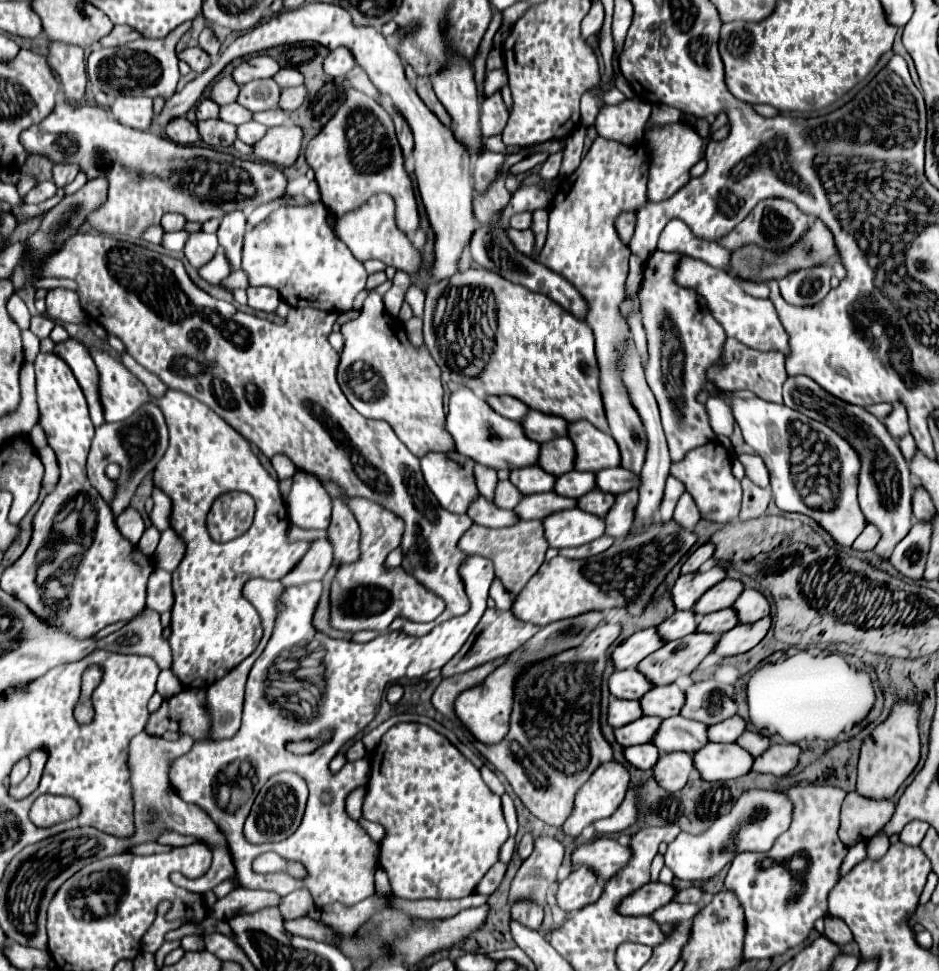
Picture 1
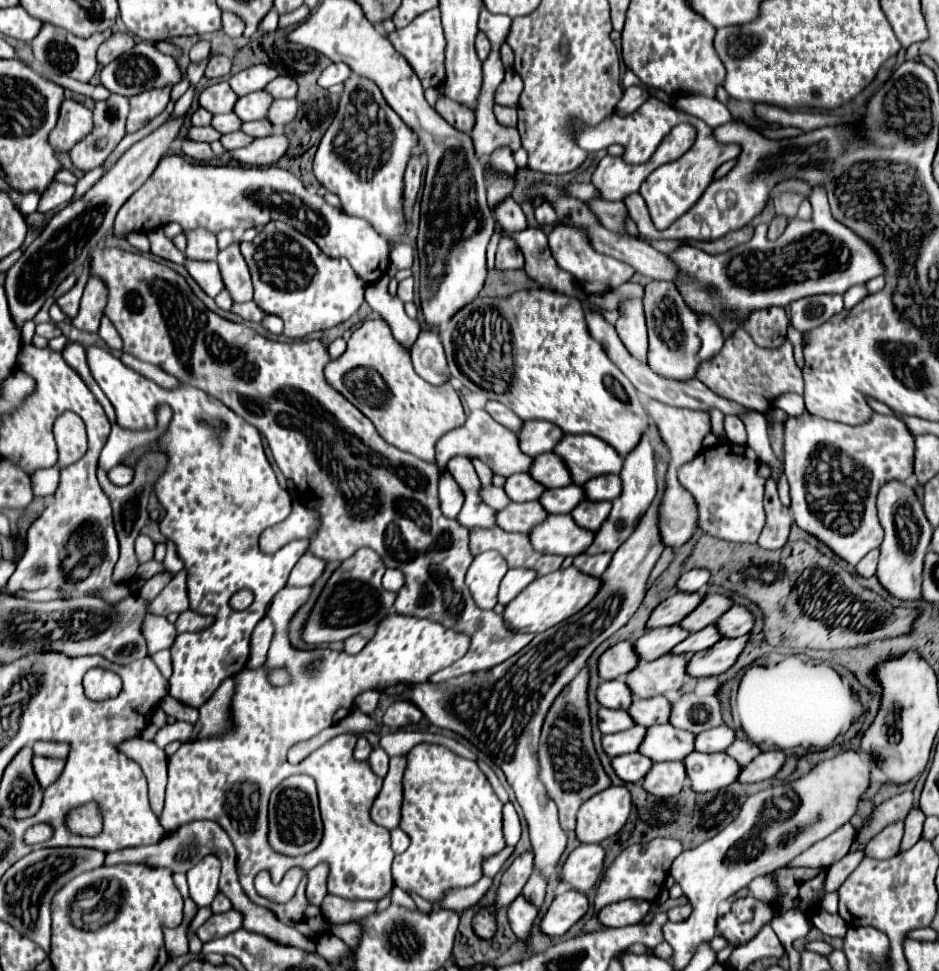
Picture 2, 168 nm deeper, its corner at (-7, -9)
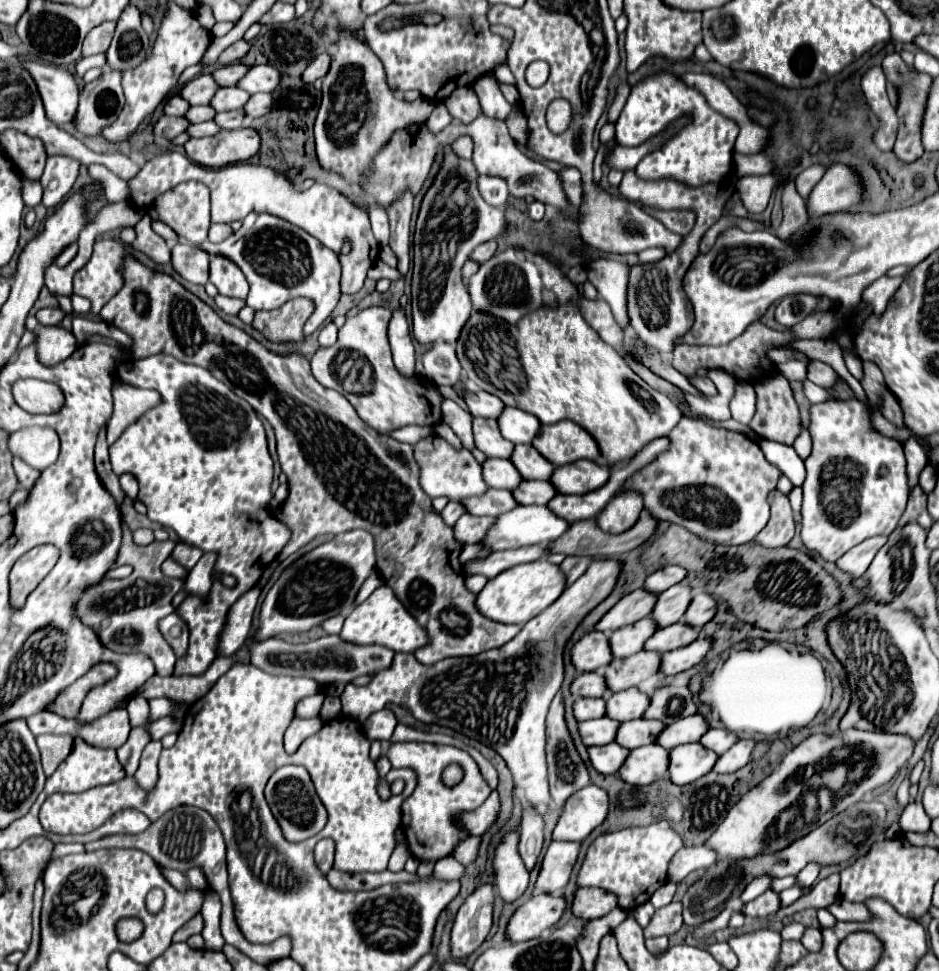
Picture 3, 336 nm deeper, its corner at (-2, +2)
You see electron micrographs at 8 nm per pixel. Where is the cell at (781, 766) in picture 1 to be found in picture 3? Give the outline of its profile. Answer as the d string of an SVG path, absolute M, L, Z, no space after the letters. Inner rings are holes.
M738 740L730 750L726 750L722 756L718 756L714 764L714 772L736 772L744 764L750 762L750 754L754 748L754 740Z

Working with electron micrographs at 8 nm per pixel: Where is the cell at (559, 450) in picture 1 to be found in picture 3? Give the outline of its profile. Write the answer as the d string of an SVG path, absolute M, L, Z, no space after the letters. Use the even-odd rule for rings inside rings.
M516 444L510 460L524 480L548 480L554 468L530 444Z

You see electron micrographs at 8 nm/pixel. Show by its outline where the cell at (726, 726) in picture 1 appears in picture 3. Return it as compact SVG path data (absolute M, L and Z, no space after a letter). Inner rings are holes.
M692 714L686 718L680 718L672 724L668 724L668 728L664 728L658 736L656 736L656 744L660 744L666 750L672 750L680 744L688 744L688 742L698 742L700 736L708 730L708 722L704 716L700 714Z

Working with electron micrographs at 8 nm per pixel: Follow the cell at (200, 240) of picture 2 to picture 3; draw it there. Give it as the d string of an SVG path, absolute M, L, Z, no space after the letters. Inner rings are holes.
M184 182L184 184L178 184L176 188L160 194L152 208L150 208L150 216L154 220L160 220L164 224L168 224L180 240L188 242L188 244L200 244L206 240L208 236L208 228L210 228L210 192L204 184L200 182Z

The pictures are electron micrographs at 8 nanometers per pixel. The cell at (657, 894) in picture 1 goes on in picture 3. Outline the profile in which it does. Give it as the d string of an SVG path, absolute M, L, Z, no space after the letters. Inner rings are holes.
M576 888L572 914L582 920L594 920L608 914L616 906L616 896L612 896L612 892L604 892L602 888Z

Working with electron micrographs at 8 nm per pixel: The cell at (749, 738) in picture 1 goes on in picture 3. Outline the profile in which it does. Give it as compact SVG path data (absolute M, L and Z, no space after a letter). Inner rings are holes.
M712 728L700 738L700 744L708 750L714 750L716 754L724 754L736 740L738 740L738 736L734 732L728 732L722 728Z

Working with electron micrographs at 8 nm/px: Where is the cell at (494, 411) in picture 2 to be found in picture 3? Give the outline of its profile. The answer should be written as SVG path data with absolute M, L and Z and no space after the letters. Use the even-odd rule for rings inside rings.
M478 390L476 394L472 392L464 392L462 394L468 410L472 416L484 416L484 418L496 418L500 416L500 412L504 410L504 404L500 398L484 392L484 390Z

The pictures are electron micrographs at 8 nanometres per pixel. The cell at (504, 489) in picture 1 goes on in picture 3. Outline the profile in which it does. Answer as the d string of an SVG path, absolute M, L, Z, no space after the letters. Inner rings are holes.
M428 434L418 444L414 444L414 458L420 468L420 486L430 498L446 496L450 500L462 500L464 496L474 496L486 490L476 458L466 448L454 448L436 434Z

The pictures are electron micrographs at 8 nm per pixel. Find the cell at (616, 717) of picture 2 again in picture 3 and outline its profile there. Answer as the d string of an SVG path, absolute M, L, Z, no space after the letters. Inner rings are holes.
M576 698L572 710L574 718L578 722L590 720L590 718L602 718L604 716L604 698Z

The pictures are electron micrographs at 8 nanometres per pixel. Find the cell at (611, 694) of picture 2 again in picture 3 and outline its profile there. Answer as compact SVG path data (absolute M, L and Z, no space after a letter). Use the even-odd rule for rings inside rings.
M600 672L578 674L570 684L572 696L604 696L604 678Z

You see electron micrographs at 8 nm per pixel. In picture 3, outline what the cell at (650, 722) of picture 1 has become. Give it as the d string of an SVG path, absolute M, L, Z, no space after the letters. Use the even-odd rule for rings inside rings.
M604 716L604 718L596 718L596 720L578 722L578 732L580 732L584 746L604 746L604 744L612 742L612 736L616 736L618 726L620 724L616 724L616 720L608 720Z

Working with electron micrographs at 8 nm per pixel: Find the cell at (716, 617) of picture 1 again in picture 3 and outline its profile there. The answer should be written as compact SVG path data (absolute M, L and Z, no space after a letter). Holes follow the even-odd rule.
M676 622L670 624L666 628L658 628L644 644L644 650L654 650L654 652L670 652L682 646L688 646L690 642L694 642L698 638L698 632L692 630L692 626L684 624L684 622Z

